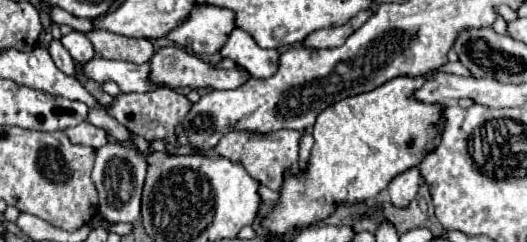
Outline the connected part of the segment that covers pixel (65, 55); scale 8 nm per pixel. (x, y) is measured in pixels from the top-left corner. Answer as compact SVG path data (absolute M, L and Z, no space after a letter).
M53 40L49 44L49 54L51 54L51 58L53 58L53 62L57 64L59 70L63 70L69 76L77 76L77 66L75 66L73 58L69 56L69 52L63 48L63 44L59 40Z

